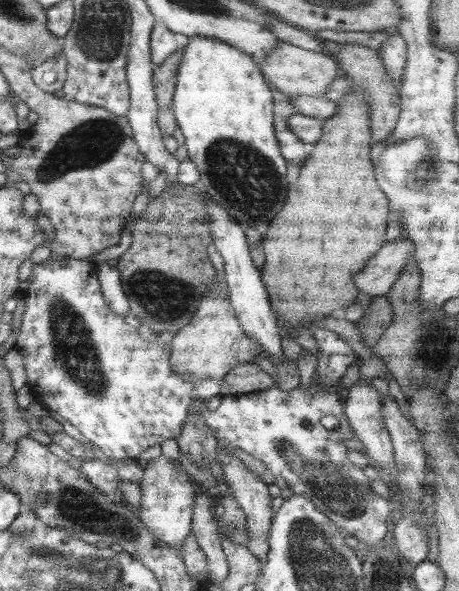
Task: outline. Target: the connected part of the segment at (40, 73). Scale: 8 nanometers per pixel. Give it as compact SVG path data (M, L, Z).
M60 51L54 59L48 59L48 61L34 66L31 77L42 91L53 94L58 89L63 89L67 78L67 61L64 53Z

